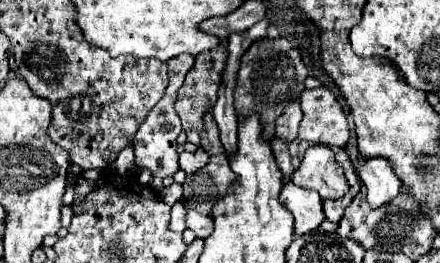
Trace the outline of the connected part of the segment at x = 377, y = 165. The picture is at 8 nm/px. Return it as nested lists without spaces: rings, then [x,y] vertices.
[[[367,158],[357,174],[367,188],[367,202],[373,208],[391,202],[401,190],[401,180],[385,158]]]

